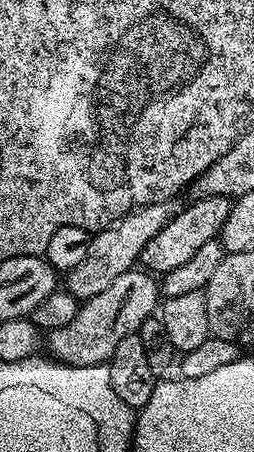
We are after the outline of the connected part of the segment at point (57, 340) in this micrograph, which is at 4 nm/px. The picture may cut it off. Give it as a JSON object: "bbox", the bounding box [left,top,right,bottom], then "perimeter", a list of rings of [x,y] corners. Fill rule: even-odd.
{"bbox":[46,269,161,367],"perimeter":[[[132,269],[121,273],[121,277],[112,281],[103,292],[97,293],[97,297],[82,300],[77,317],[73,317],[73,321],[69,321],[69,325],[61,325],[61,329],[46,332],[46,350],[47,347],[51,350],[49,355],[52,360],[68,363],[70,367],[106,364],[113,357],[113,352],[117,349],[121,337],[129,337],[139,332],[141,325],[145,325],[145,321],[156,314],[160,303],[161,287],[152,272],[146,269]]]}

